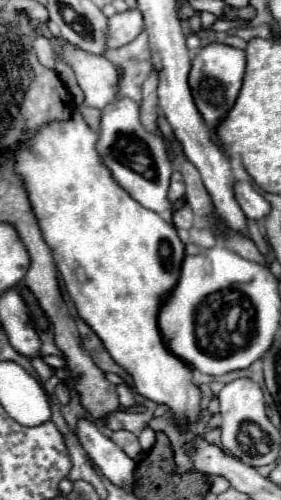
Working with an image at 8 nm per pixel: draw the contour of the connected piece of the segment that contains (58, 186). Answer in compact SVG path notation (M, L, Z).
M74 112L74 116L66 122L52 122L44 126L36 134L34 144L26 144L18 152L16 172L26 184L28 198L38 218L44 240L54 252L54 262L64 278L65 288L80 318L96 332L114 362L132 376L136 394L144 396L150 402L166 404L176 426L198 422L202 414L202 394L200 386L194 384L192 368L184 364L184 360L168 352L168 346L160 336L160 328L156 328L160 304L164 304L164 296L172 292L180 276L180 264L186 256L184 244L172 224L164 222L156 212L140 206L114 182L108 168L98 158L98 152L94 148L96 140L98 134L88 128L78 112Z

